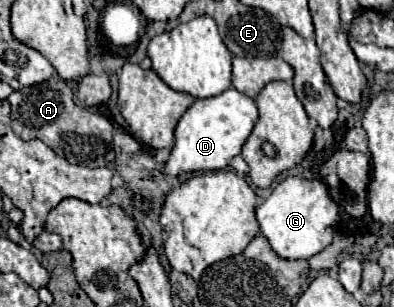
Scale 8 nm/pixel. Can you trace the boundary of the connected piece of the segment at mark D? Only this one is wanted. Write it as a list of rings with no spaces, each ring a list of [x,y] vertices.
[[[228,88],[226,92],[212,98],[194,100],[194,104],[184,112],[184,116],[176,126],[176,144],[172,148],[170,160],[166,162],[166,174],[178,176],[180,172],[226,168],[230,160],[240,154],[256,120],[258,108],[254,100],[238,92],[236,88]]]

